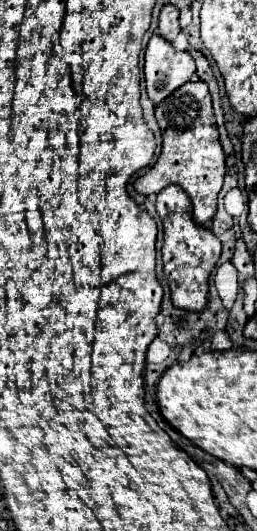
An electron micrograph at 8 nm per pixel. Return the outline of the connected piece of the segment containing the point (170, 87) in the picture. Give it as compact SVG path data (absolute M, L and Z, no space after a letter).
M153 34L145 50L145 82L147 94L155 104L161 104L179 86L191 80L195 62L189 52L175 50L165 38Z

